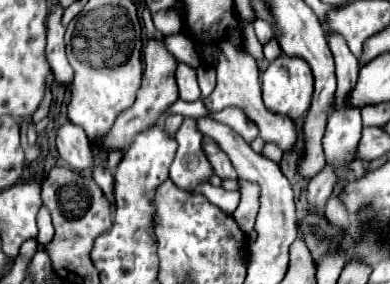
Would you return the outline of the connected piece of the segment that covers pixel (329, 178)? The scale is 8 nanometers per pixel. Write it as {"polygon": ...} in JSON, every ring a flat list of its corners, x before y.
{"polygon":[[325,166,323,172,319,172,307,188,307,202,311,204,311,212,315,214,323,214,323,208,329,200,329,196,333,194,333,184,335,184,335,172,331,170,331,166]]}

